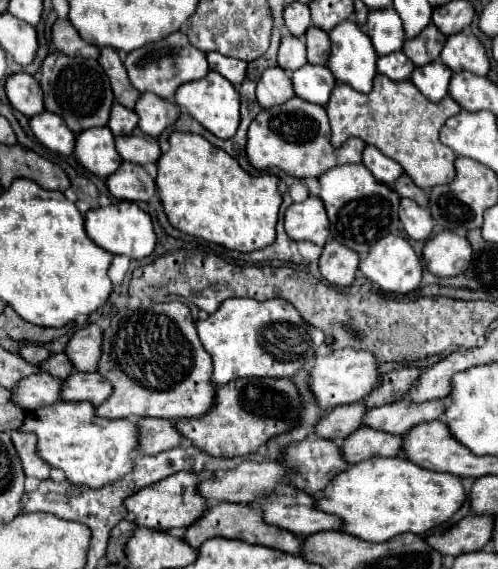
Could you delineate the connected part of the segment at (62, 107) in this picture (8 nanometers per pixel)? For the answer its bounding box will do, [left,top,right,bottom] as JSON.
[40,52,114,134]

